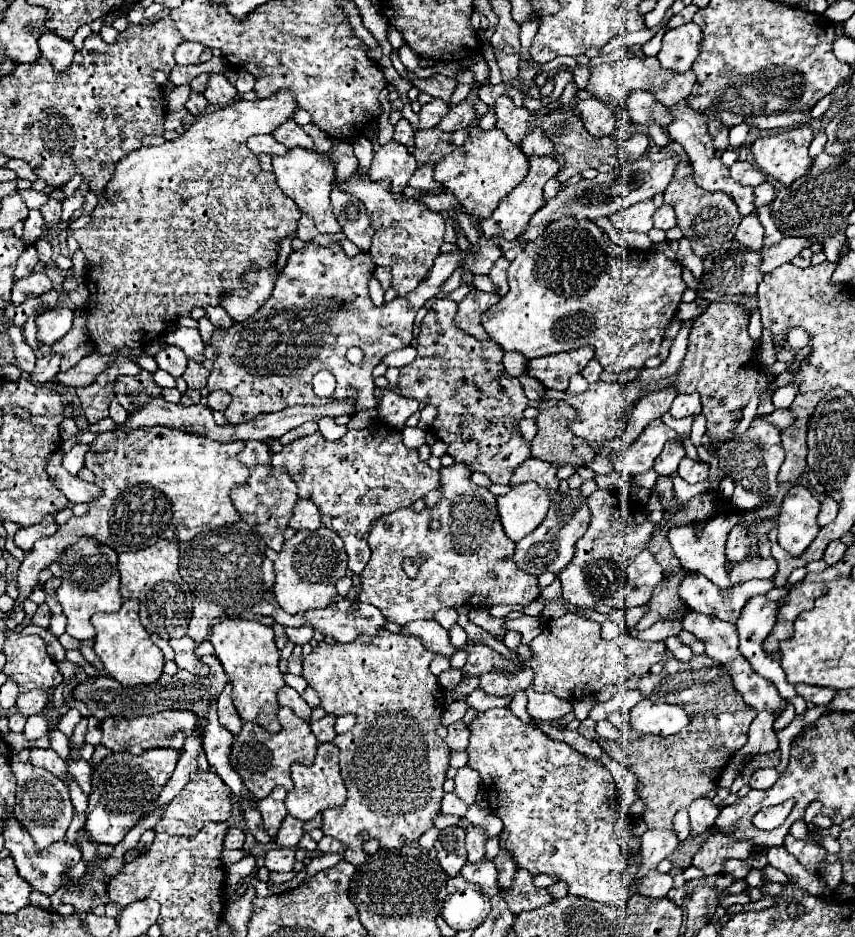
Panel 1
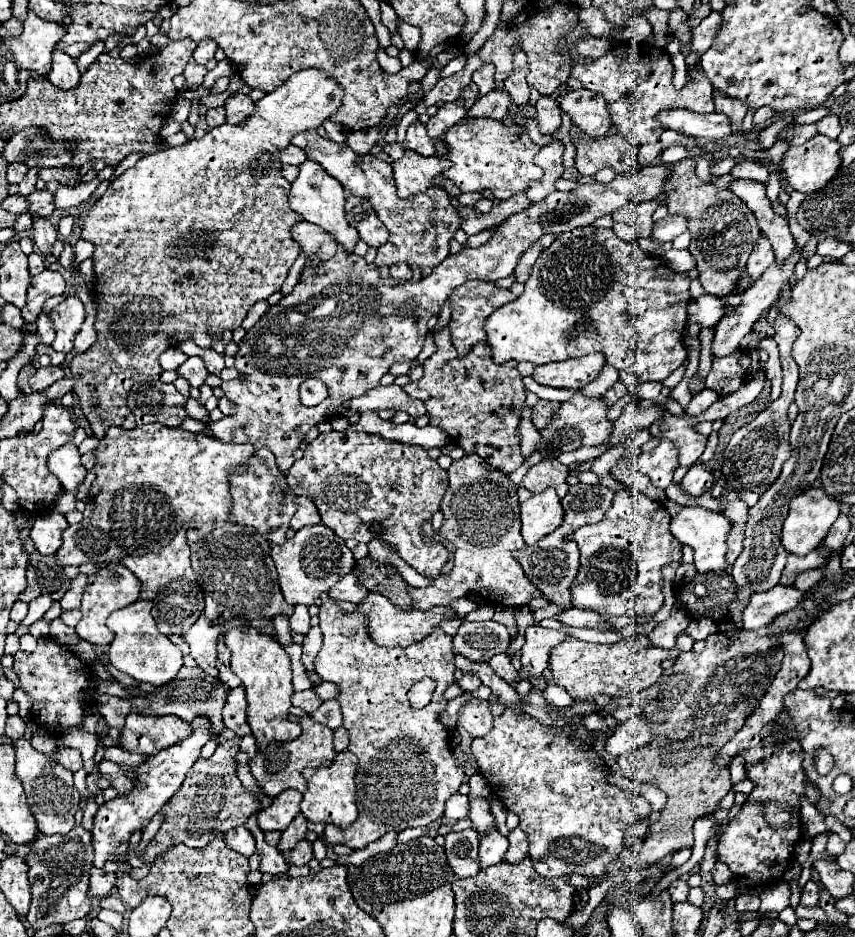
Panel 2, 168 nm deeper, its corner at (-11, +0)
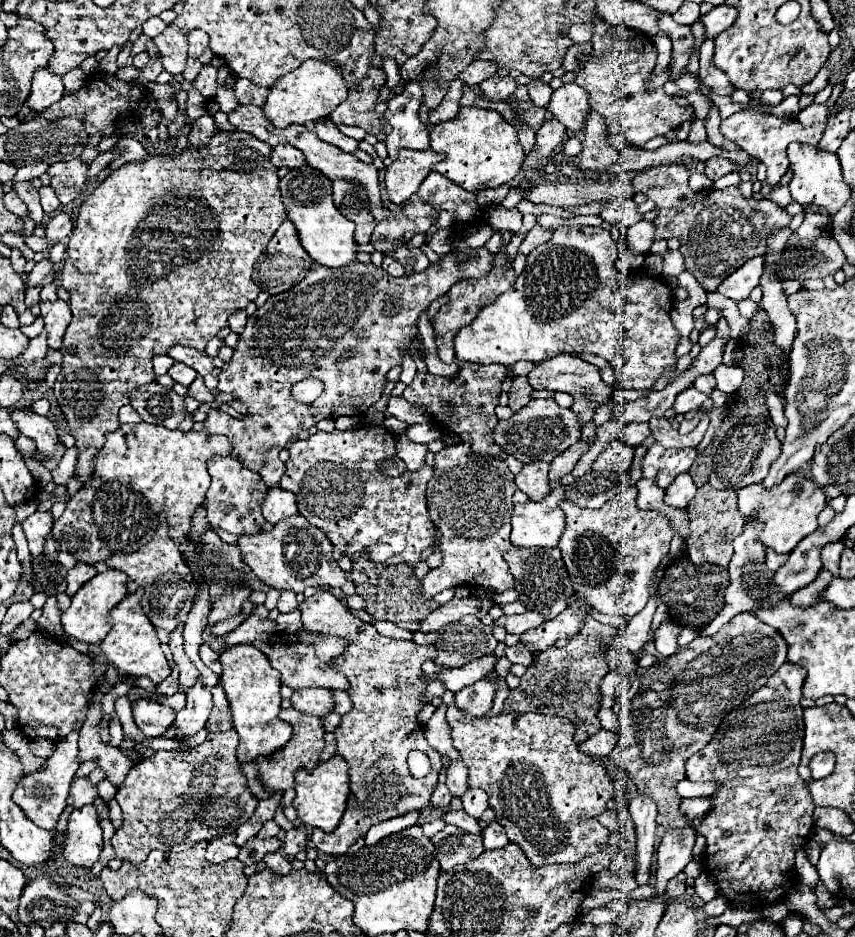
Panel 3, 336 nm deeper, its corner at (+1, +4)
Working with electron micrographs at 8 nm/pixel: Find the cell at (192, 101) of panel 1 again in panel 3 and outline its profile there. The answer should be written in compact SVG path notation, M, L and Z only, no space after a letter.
M203 114L201 118L193 120L191 122L191 134L189 134L189 144L199 148L203 144L207 144L207 140L213 136L215 132L215 120L213 120L213 114Z

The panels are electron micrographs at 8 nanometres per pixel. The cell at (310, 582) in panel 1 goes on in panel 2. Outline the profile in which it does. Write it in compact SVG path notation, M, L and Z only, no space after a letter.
M313 524L303 526L295 532L293 538L285 540L281 546L271 544L271 558L277 568L279 586L287 600L287 604L305 604L311 606L315 600L319 600L321 594L329 592L329 588L339 582L345 574L349 574L355 568L355 558L351 550L345 546L345 540L335 536L331 528L325 524Z

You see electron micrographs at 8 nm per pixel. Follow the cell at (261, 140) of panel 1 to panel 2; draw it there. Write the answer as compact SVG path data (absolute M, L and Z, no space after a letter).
M287 146L283 152L281 152L281 162L283 164L295 164L295 166L299 166L299 164L303 164L307 160L307 154L301 150L301 148L297 148L297 146Z

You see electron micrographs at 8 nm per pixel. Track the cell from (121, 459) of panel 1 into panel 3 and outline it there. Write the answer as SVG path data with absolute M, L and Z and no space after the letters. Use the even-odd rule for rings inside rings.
M147 422L125 424L115 432L107 432L103 448L93 458L95 470L91 474L91 480L77 494L71 496L67 510L53 524L51 536L59 542L61 552L69 552L79 562L91 566L105 560L111 554L129 554L139 550L143 544L147 544L153 538L159 524L169 526L171 540L175 542L183 540L191 530L193 514L205 500L205 492L209 486L207 460L211 456L229 456L229 454L231 454L231 442L227 440L227 436L205 436L203 432L193 432L193 430L179 432ZM93 510L95 514L99 514L99 526L93 520Z

